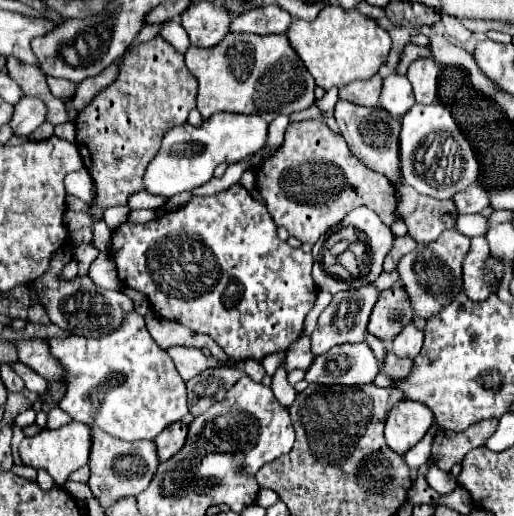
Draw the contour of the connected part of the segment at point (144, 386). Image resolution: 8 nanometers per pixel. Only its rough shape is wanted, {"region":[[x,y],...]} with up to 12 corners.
{"region":[[128,314],[48,338],[60,408],[126,442],[188,414],[174,362]]}

